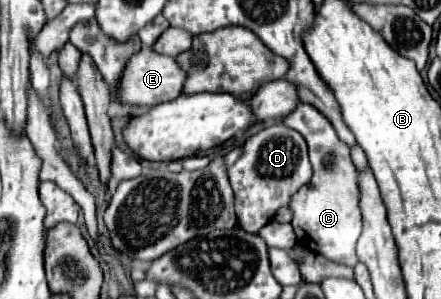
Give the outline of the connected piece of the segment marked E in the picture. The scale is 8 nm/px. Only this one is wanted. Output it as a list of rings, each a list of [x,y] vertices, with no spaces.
[[[142,47],[140,53],[136,53],[130,61],[128,67],[124,69],[122,81],[120,81],[120,95],[116,97],[118,103],[132,103],[132,105],[160,105],[164,101],[172,101],[184,93],[184,83],[188,79],[188,73],[176,63],[176,57],[160,55],[152,51],[150,47]]]

